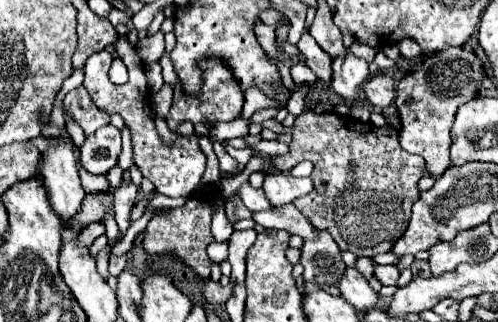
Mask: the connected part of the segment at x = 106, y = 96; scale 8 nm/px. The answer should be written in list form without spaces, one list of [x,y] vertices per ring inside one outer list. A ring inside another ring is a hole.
[[[119,36],[113,42],[113,46],[115,46],[117,56],[129,68],[129,82],[123,86],[115,86],[107,76],[113,58],[107,52],[99,52],[99,54],[93,54],[85,64],[83,86],[87,88],[91,100],[95,102],[95,106],[99,110],[103,110],[107,114],[113,114],[113,112],[121,114],[121,118],[125,120],[125,126],[131,132],[131,140],[133,140],[133,162],[141,170],[141,174],[155,184],[155,190],[165,196],[191,194],[197,188],[197,184],[205,172],[205,154],[199,148],[199,136],[197,134],[179,136],[171,144],[165,144],[163,140],[159,140],[159,134],[155,128],[155,118],[153,118],[155,112],[151,110],[151,104],[149,104],[151,98],[149,98],[149,90],[147,90],[145,66],[141,62],[141,58],[137,56],[137,50],[127,40],[127,36]]]

